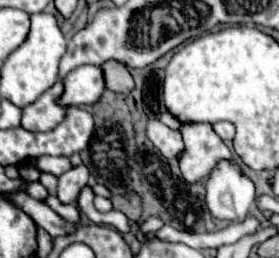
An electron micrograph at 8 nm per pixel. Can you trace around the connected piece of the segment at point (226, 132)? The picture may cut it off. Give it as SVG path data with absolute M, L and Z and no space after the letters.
M220 121L220 123L214 123L212 129L216 131L216 135L218 135L222 141L232 141L232 137L234 137L234 125L232 125L232 123Z

